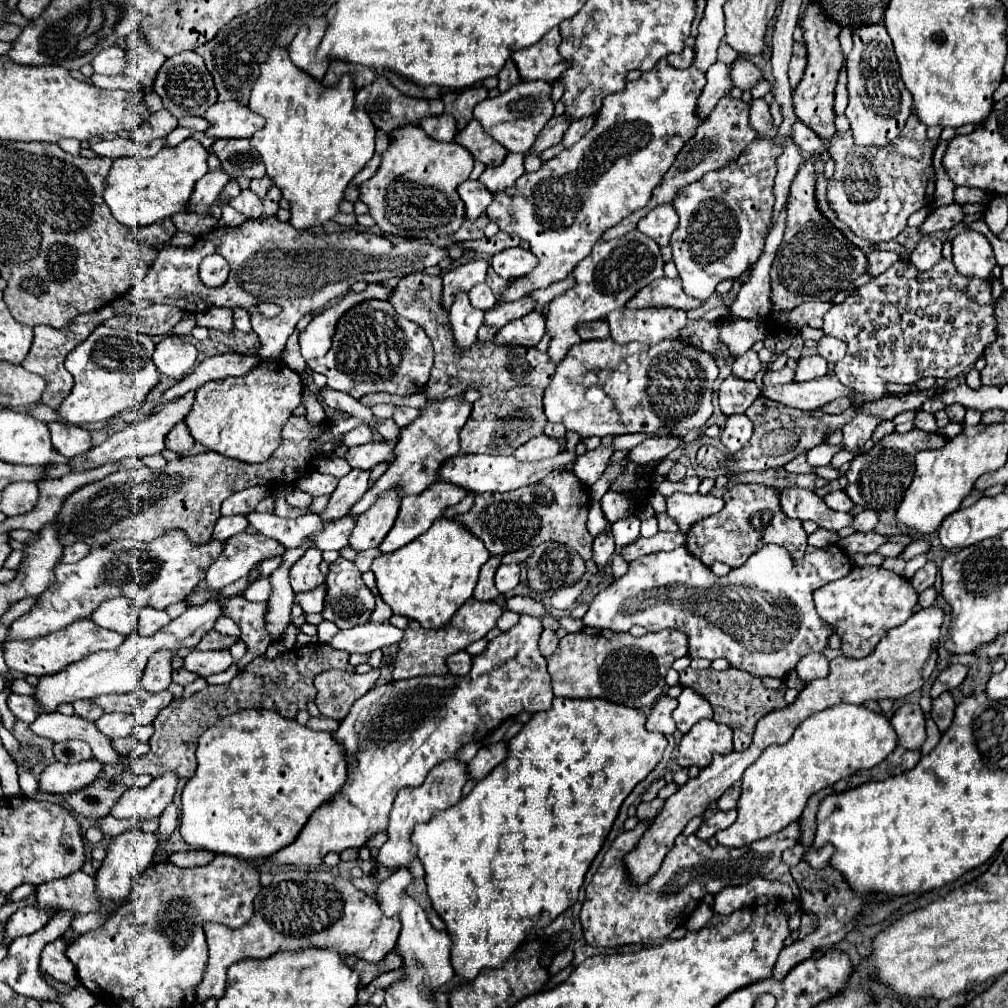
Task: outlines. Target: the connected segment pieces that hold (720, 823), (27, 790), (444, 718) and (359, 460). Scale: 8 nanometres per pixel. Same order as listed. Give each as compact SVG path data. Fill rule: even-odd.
M731 809L731 811L713 811L711 815L707 815L707 817L703 819L703 823L701 823L701 827L697 829L695 835L697 835L699 839L707 841L707 839L711 839L717 831L727 829L735 819L737 819L737 811L735 811L735 809Z
M19 769L19 785L21 785L21 791L23 795L27 795L29 799L33 799L39 785L37 785L37 779L33 775L31 769Z
M521 615L521 621L513 629L491 639L489 647L481 655L473 657L473 669L469 671L469 675L411 677L411 679L391 681L387 685L373 687L367 695L357 699L349 715L339 723L339 729L331 733L333 739L345 745L343 751L345 751L347 773L349 773L345 785L329 803L325 803L311 815L301 835L297 835L297 839L289 847L283 847L275 855L271 855L271 861L275 865L289 863L289 865L319 867L323 863L323 857L331 851L341 853L343 849L349 847L363 847L373 835L387 829L389 811L399 789L407 785L421 785L431 767L435 767L441 761L455 759L457 753L467 743L483 741L507 717L519 715L523 711L535 713L549 709L555 695L551 689L547 661L545 657L539 655L539 647L537 647L541 631L543 631L541 619L531 615Z
M372 441L354 446L347 451L345 459L352 469L371 470L379 461L393 461L393 445L387 441Z

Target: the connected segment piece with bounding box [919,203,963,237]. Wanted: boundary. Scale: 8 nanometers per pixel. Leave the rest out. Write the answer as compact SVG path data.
M951 203L945 207L933 209L929 213L929 217L925 219L925 223L919 227L919 233L925 237L925 235L937 233L937 231L949 231L953 225L957 225L961 221L963 221L961 207L957 203Z

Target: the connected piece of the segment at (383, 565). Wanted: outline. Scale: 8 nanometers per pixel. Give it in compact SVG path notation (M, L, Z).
M439 519L437 523L433 523L433 527L429 527L429 531L425 531L425 535L419 535L413 543L397 549L395 553L383 553L373 561L371 571L375 573L377 579L377 589L383 597L383 601L393 609L395 615L403 615L407 619L419 621L423 627L447 627L453 619L453 615L457 613L457 609L471 599L473 589L477 585L479 579L479 571L481 565L489 559L489 551L485 551L485 545L479 539L473 539L473 535L469 535L469 531L465 531L465 527L461 527L461 523L453 521L453 519Z

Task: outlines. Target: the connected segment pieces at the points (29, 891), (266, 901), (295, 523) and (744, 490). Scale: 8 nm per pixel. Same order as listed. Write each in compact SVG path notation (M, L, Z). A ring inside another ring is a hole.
M21 885L21 887L17 887L17 889L7 897L7 903L11 903L11 901L21 901L21 899L33 895L33 893L35 893L35 887L33 887L33 885Z
M281 871L275 875L273 883L269 887L263 887L261 893L257 895L255 913L247 925L243 925L241 929L229 929L219 923L205 925L205 935L207 935L207 945L209 945L209 965L201 983L195 989L195 997L197 1001L205 1001L209 997L219 999L225 991L227 969L233 963L241 961L243 957L263 959L281 951L295 953L295 951L303 951L309 947L321 947L321 949L331 949L339 955L355 955L363 961L377 963L389 951L393 951L397 937L399 937L399 929L401 929L399 919L385 917L383 911L377 907L377 901L365 895L363 891L355 889L349 879L335 877L329 871Z
M249 513L247 515L247 521L249 525L257 531L257 533L263 533L275 541L279 541L281 545L285 545L285 549L293 549L293 547L301 547L307 539L313 541L313 545L321 551L327 551L327 549L343 549L349 541L349 535L351 531L355 529L355 517L351 515L345 515L341 519L331 519L331 521L325 521L321 515L315 515L315 513L309 513L309 515L303 515L303 517L297 517L297 519L283 519L283 517L277 517L275 513Z
M747 483L735 485L725 495L723 511L703 519L689 531L687 549L699 557L705 565L713 565L715 561L727 563L729 567L741 567L749 555L759 551L763 545L775 543L789 551L791 559L801 559L807 549L807 533L799 519L789 519L781 511L779 491L767 485Z

